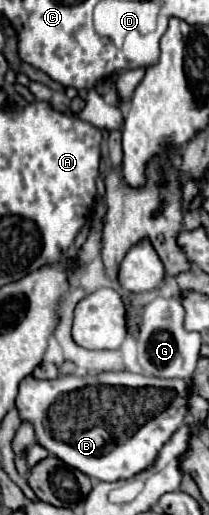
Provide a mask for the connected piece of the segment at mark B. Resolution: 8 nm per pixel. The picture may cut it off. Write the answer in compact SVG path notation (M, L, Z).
M131 371L99 373L85 379L65 375L53 381L39 381L29 375L19 385L17 409L23 421L31 421L35 425L37 443L49 453L61 457L61 461L65 461L69 467L75 467L89 477L99 481L119 481L131 479L135 473L141 473L155 463L161 447L189 415L189 395L191 385L183 379L159 379Z

